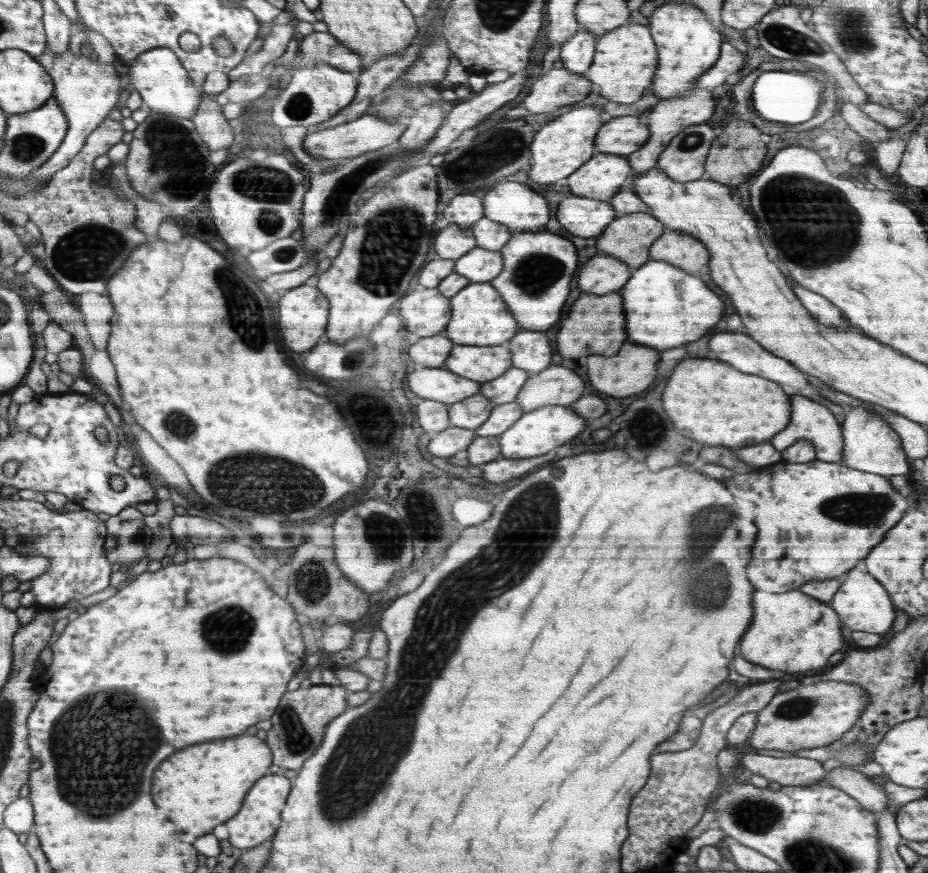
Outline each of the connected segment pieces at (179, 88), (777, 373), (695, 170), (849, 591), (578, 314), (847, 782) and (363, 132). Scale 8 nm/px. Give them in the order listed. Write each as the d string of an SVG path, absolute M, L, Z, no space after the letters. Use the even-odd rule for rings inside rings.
M152 48L151 51L140 55L136 63L132 63L129 67L126 82L130 88L141 94L143 104L152 111L191 121L194 114L198 112L197 106L201 101L202 89L192 82L172 49Z
M720 332L720 334L714 334L712 340L710 340L710 344L708 344L708 348L716 354L718 360L728 362L728 364L732 364L734 368L738 368L738 370L742 370L742 372L758 374L758 376L776 380L776 382L780 382L781 385L788 384L798 390L813 385L810 375L801 371L787 360L774 356L774 354L768 352L768 350L764 350L760 344L752 340L750 336L746 336L746 334L736 334L736 332Z
M705 123L684 128L660 154L656 167L676 182L688 183L700 179L717 135L718 131Z
M859 568L849 570L840 583L838 591L832 598L832 608L842 620L844 626L852 631L882 634L892 628L897 612L892 605L888 592L871 574Z
M582 294L571 306L568 318L561 322L560 332L553 343L556 356L566 358L580 358L590 356L590 354L600 354L600 356L614 356L622 342L626 340L624 328L624 314L622 314L623 298L616 294L606 294L606 296L596 296L595 294Z
M844 766L827 771L821 783L843 790L846 794L853 796L854 800L857 800L866 810L873 813L879 814L889 804L889 798L882 785L874 783L863 773Z
M364 114L353 122L334 126L334 128L328 128L328 130L318 130L318 132L309 130L309 133L304 137L304 151L308 151L314 157L332 159L333 161L356 157L366 152L389 146L398 141L400 136L406 131L407 126L407 118L398 119L394 123L388 123L376 117L376 115Z

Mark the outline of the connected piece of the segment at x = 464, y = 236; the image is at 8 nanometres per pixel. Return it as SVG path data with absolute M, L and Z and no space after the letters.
M455 224L448 225L448 228L433 238L434 252L443 260L456 261L477 247L472 229L464 229Z

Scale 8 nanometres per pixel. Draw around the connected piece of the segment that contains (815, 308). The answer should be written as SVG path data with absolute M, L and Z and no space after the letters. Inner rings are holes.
M792 286L792 292L798 297L798 300L804 305L804 308L824 326L840 326L842 324L842 312L824 300L824 296L818 296L816 292L810 292L803 286Z

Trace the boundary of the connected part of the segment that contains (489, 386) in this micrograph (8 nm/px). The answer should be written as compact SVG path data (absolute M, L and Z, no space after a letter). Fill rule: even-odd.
M510 367L498 378L481 383L479 393L491 400L494 407L501 406L515 400L530 375L520 368Z

